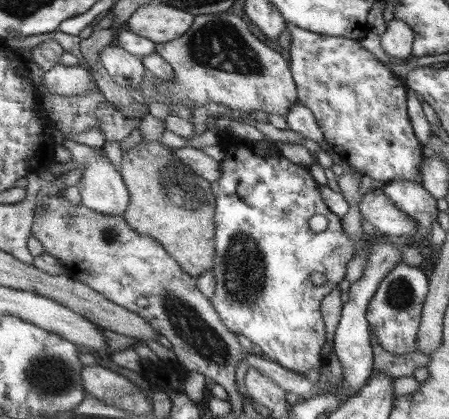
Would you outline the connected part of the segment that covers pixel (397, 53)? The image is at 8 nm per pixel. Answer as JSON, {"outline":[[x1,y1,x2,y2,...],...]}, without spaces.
{"outline":[[393,19,386,24,386,30,381,37,382,48,390,57,398,59,398,61,406,61,411,57,411,49,415,42,412,27,398,19]]}

